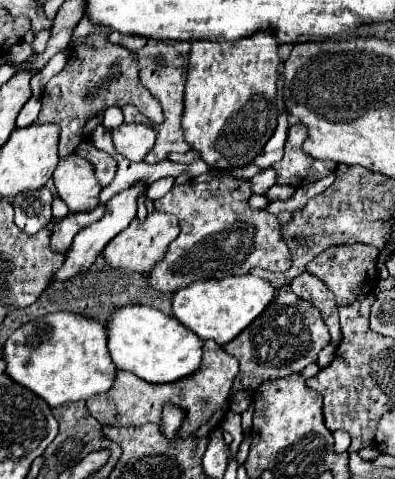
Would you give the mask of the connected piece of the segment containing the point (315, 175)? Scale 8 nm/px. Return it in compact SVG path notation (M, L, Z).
M292 124L288 128L288 138L284 144L284 158L272 166L276 170L278 184L288 184L288 186L298 188L298 186L316 182L324 178L324 174L330 174L334 170L336 164L332 160L316 160L300 150L304 138L306 138L304 126Z

